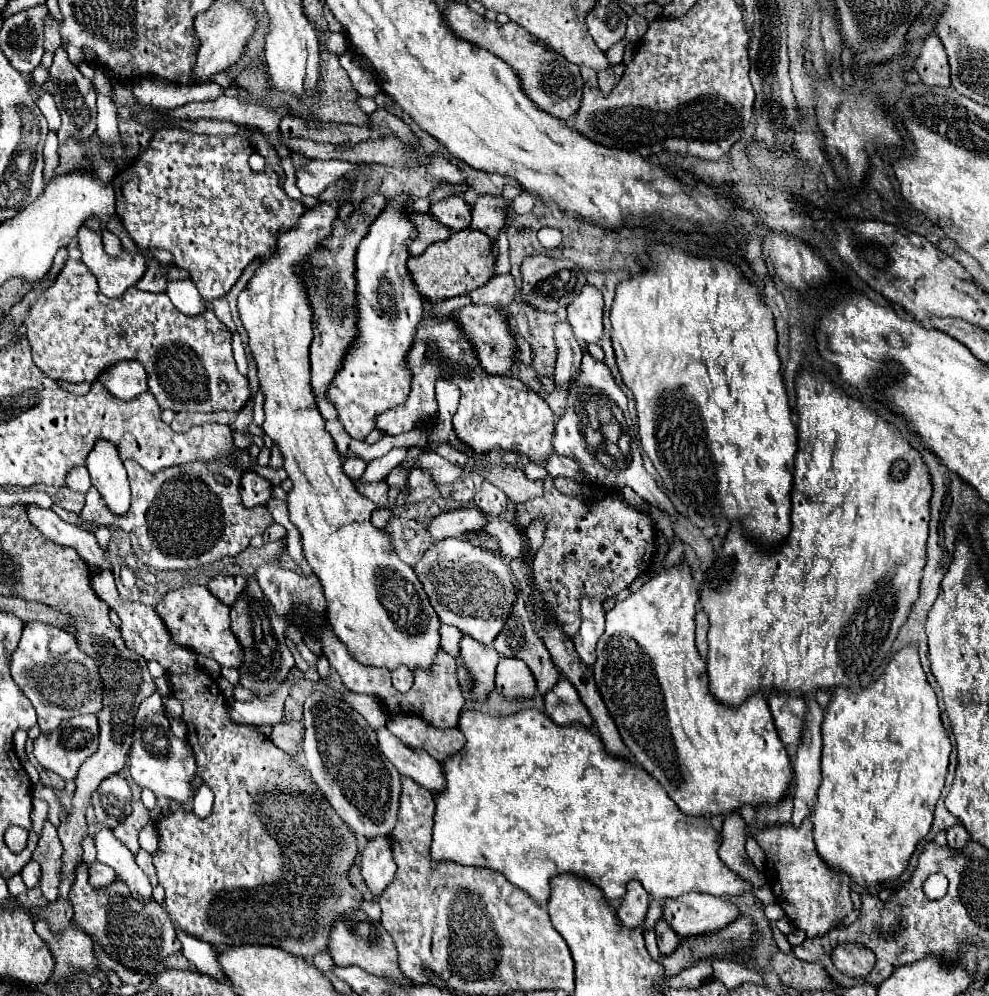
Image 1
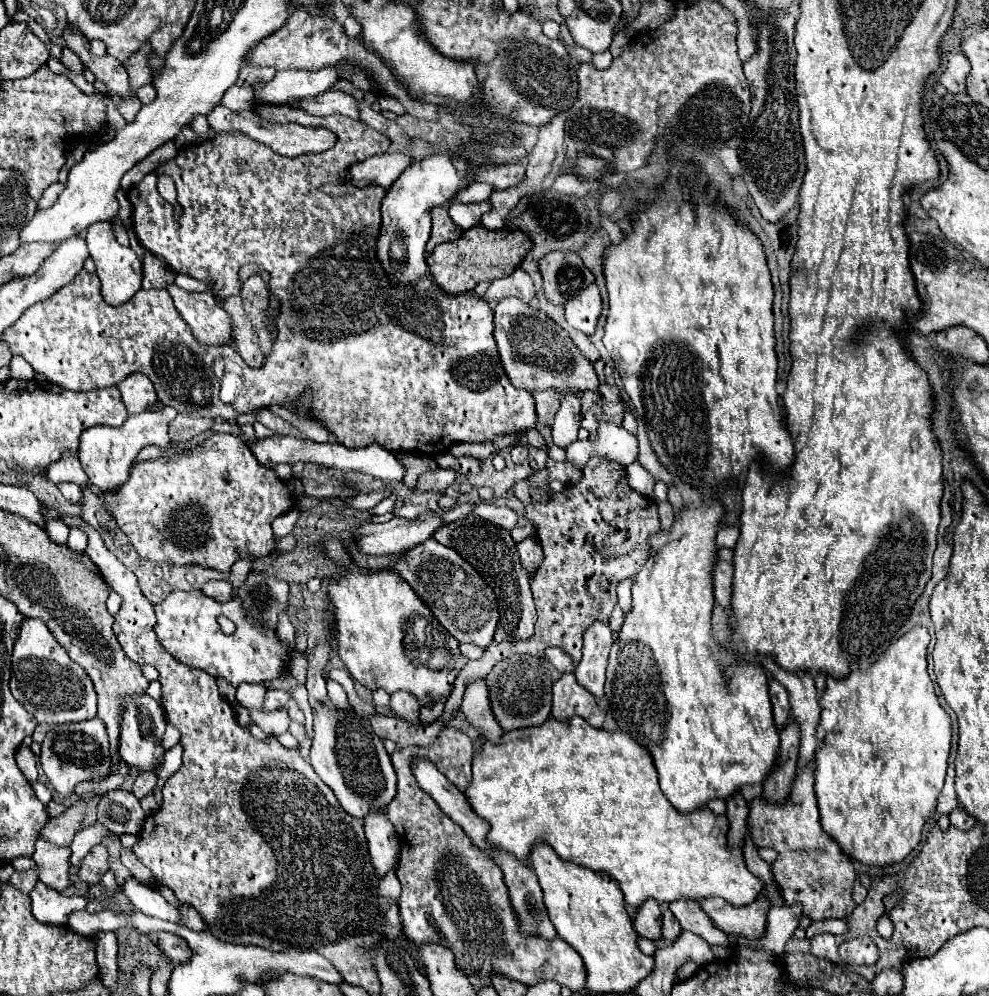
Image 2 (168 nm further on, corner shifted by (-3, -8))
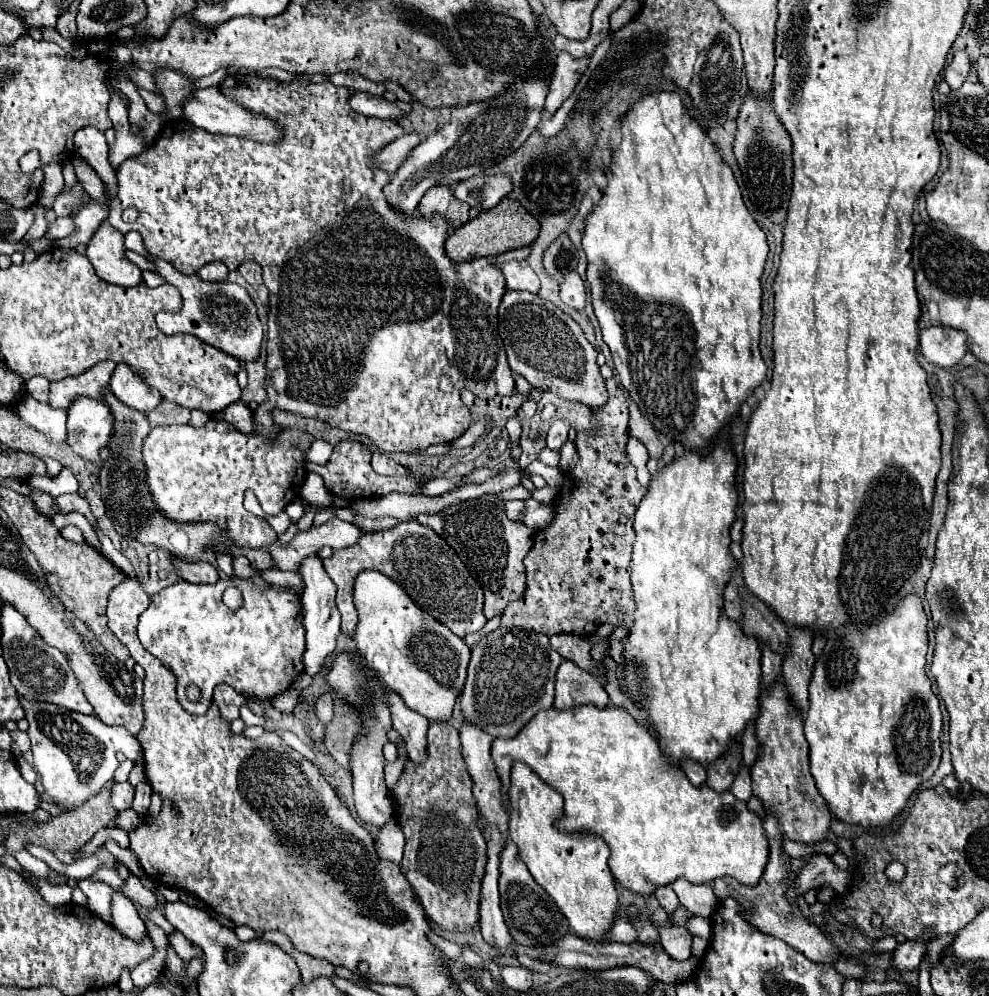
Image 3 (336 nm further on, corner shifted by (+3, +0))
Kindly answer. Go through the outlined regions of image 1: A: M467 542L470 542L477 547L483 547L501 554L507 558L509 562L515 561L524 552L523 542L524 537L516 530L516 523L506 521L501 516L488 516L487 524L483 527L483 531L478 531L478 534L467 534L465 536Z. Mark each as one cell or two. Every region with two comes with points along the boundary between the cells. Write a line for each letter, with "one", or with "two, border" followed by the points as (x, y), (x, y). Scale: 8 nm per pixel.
A: two, border (482, 531), (495, 541), (499, 553)

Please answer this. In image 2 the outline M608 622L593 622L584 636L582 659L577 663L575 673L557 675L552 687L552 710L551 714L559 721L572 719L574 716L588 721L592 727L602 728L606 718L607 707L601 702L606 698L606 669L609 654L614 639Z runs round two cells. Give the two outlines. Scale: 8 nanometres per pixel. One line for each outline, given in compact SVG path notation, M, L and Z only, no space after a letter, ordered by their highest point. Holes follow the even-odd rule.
M593 622L584 636L582 659L574 673L577 682L603 702L606 698L606 669L614 639L608 622Z
M573 673L557 675L552 687L551 714L559 721L572 719L574 716L588 721L592 727L602 728L607 707L577 682Z

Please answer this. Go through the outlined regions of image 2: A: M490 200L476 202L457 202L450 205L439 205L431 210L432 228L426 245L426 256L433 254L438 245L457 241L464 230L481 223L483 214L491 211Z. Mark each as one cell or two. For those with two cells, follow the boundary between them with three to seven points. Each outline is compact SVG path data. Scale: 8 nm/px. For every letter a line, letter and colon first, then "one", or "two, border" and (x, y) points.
A: two, border (448, 205), (448, 215), (456, 224), (464, 229)

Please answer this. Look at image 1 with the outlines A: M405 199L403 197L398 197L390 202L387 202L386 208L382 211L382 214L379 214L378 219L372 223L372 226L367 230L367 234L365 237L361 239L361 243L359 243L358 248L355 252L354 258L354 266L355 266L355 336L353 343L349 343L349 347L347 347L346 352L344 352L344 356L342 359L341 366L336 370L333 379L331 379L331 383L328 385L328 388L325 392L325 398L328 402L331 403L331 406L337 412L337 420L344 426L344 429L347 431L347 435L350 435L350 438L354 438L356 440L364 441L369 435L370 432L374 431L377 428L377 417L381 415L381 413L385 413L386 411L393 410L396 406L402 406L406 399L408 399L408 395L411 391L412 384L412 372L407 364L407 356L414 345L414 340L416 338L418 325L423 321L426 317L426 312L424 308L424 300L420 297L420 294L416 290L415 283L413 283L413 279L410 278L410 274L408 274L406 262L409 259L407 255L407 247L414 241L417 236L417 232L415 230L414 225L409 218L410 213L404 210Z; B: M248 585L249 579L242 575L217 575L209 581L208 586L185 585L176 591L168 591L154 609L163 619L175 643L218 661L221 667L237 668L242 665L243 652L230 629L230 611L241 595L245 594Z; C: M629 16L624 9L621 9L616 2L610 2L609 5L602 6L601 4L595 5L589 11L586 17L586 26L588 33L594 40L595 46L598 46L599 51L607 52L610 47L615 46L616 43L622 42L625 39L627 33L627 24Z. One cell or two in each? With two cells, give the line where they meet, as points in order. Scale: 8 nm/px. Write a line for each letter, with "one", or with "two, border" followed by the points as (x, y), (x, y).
A: one
B: two, border (207, 586), (219, 600), (230, 608)
C: one

